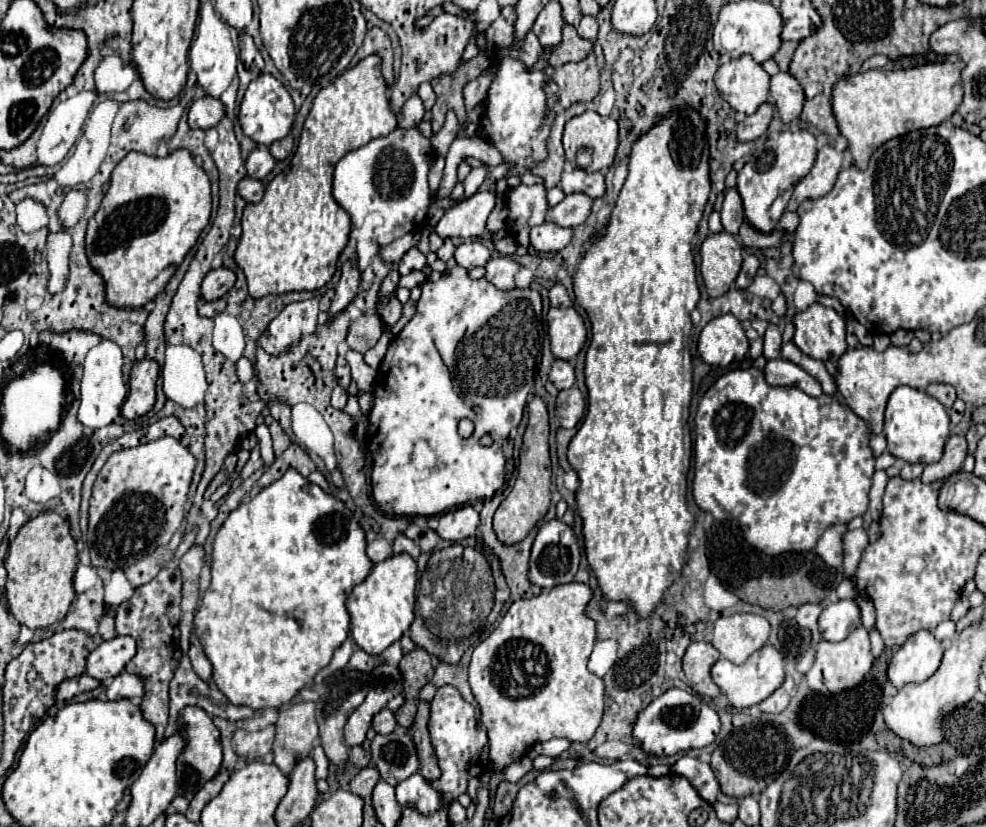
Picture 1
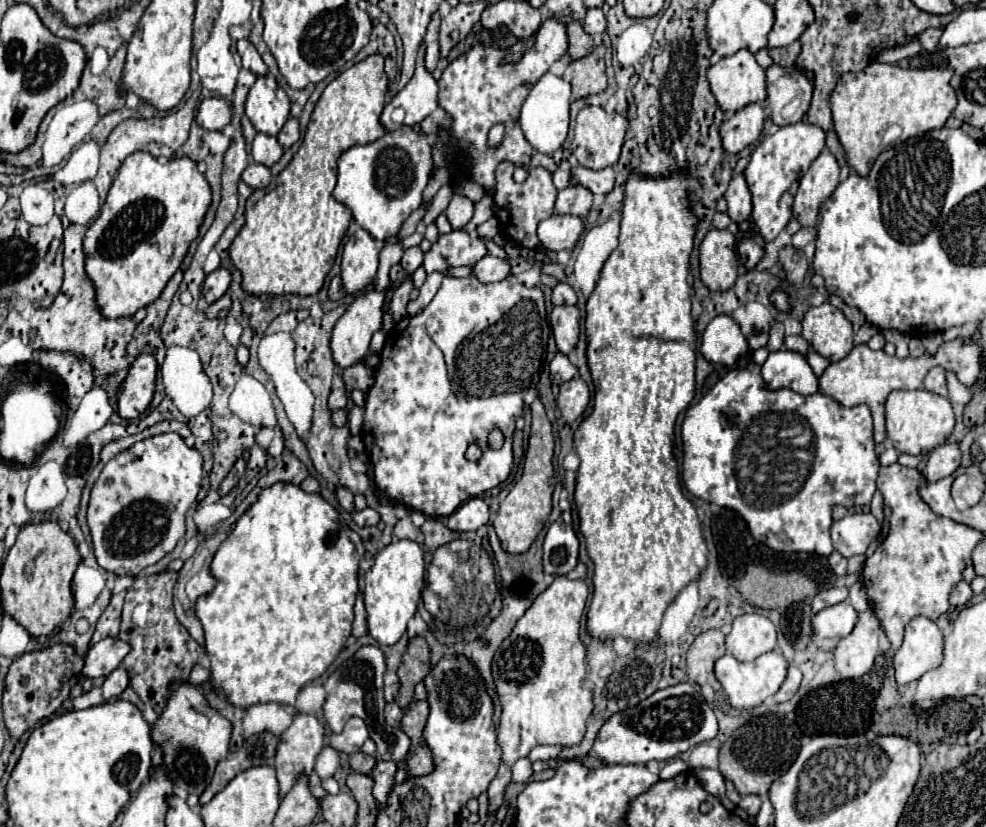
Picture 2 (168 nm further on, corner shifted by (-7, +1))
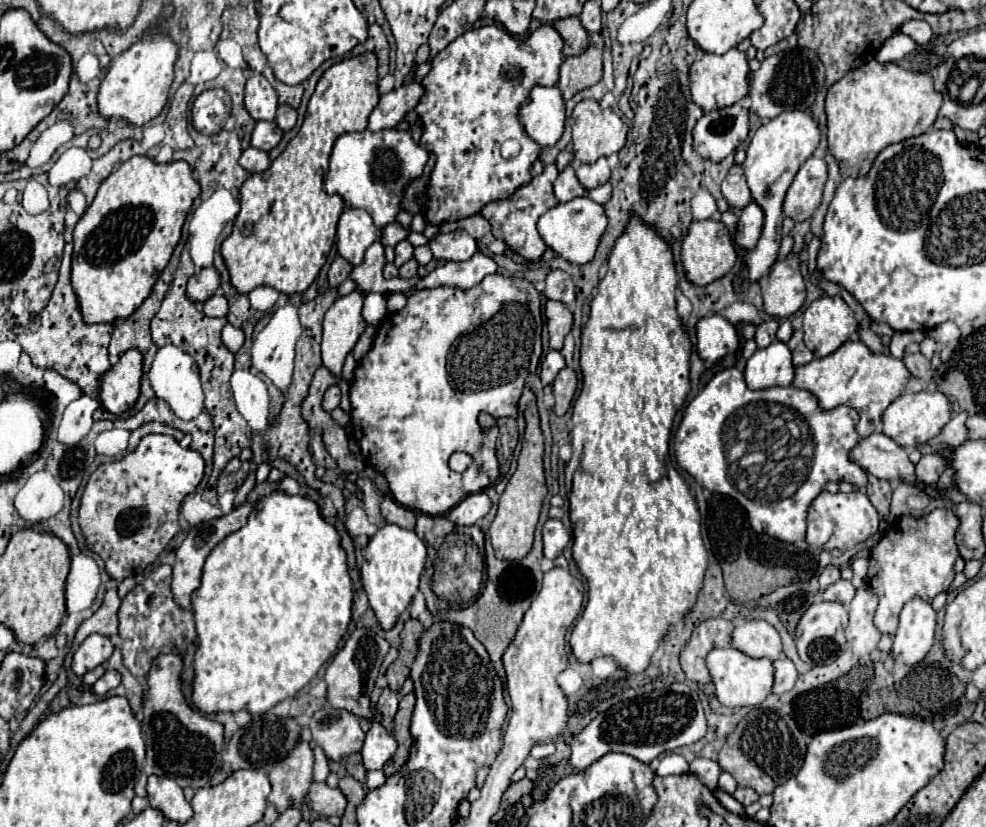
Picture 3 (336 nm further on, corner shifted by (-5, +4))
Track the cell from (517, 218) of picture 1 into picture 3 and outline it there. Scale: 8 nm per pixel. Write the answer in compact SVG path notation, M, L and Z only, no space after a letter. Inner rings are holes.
M547 164L539 176L535 176L531 182L517 188L511 196L493 200L481 210L481 214L489 220L489 224L493 228L493 236L503 240L511 250L515 250L517 254L521 254L527 260L539 260L543 256L543 252L547 250L535 224L547 210L557 206L557 198L553 194L553 182L555 182L557 174L559 172L557 172L555 164Z

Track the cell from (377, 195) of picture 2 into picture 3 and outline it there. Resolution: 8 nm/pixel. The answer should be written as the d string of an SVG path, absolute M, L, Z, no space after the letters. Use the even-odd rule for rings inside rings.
M387 128L379 132L351 132L339 136L333 146L325 180L327 194L339 194L347 206L363 208L373 216L377 230L393 224L405 200L405 188L421 178L429 154L415 144L407 130Z

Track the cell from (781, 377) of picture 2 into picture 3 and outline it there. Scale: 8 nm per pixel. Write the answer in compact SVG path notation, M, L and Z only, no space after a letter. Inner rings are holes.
M771 342L767 348L757 350L745 364L745 382L751 390L763 390L773 386L791 386L795 378L795 366L791 350L785 342Z

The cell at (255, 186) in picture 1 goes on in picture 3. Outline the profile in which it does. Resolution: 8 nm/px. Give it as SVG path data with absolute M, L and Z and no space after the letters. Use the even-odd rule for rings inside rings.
M249 146L247 150L243 150L239 164L241 164L249 174L259 174L259 172L265 172L265 170L271 166L271 160L269 160L267 152Z

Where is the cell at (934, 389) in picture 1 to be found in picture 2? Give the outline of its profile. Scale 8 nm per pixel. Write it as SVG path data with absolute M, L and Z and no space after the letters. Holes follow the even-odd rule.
M935 367L927 373L925 389L931 393L937 393L937 395L943 395L943 397L947 395L947 383L945 383L945 369L943 367Z

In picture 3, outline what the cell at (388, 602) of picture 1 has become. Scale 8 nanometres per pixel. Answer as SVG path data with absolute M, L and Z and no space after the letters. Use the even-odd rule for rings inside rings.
M385 524L383 528L377 530L373 538L369 538L369 544L361 552L361 556L363 556L361 578L371 610L375 612L379 628L391 630L417 592L419 576L425 568L427 546L413 530L399 528L397 524Z

